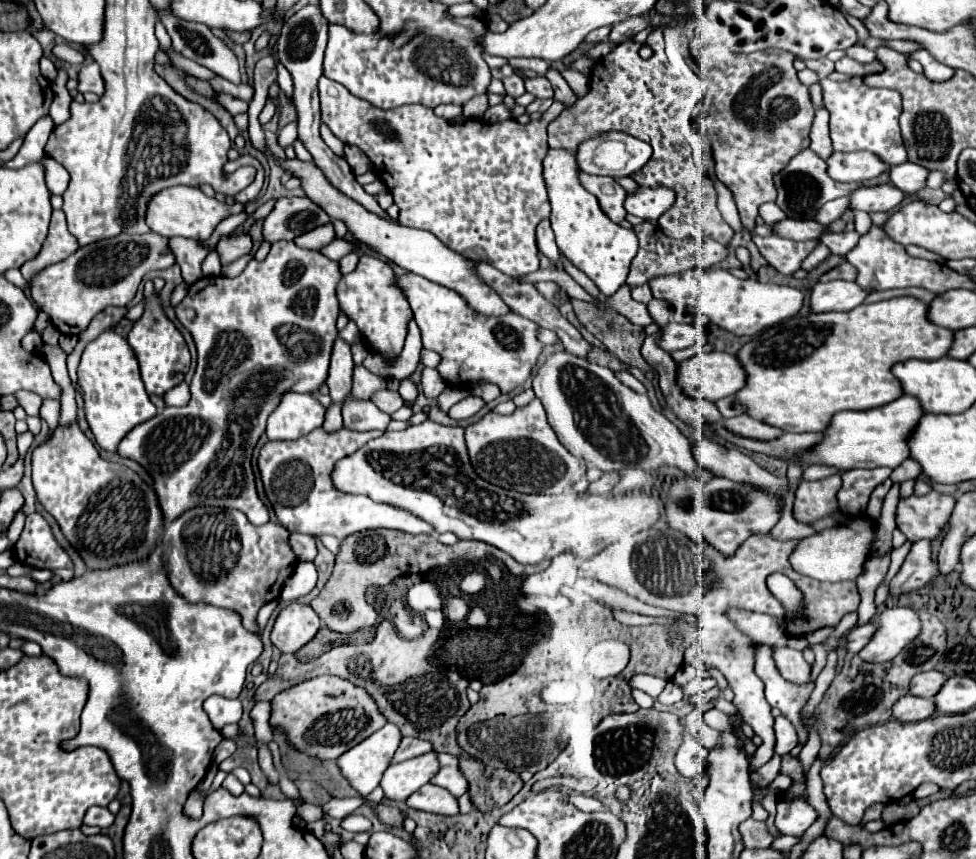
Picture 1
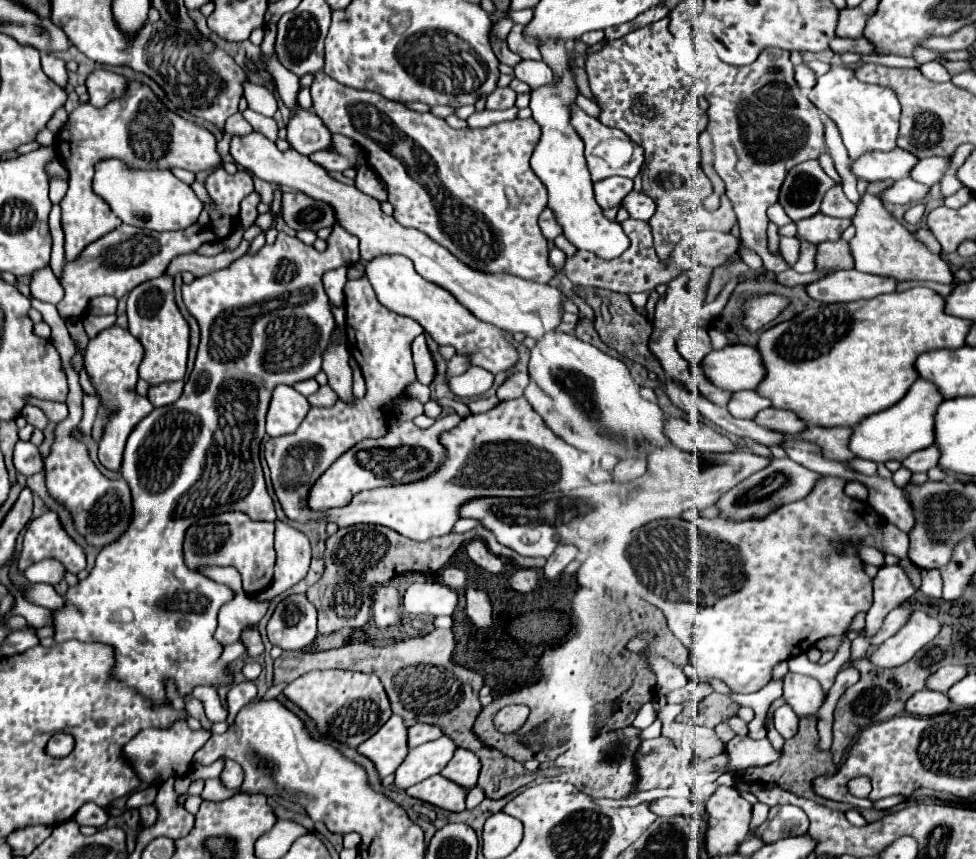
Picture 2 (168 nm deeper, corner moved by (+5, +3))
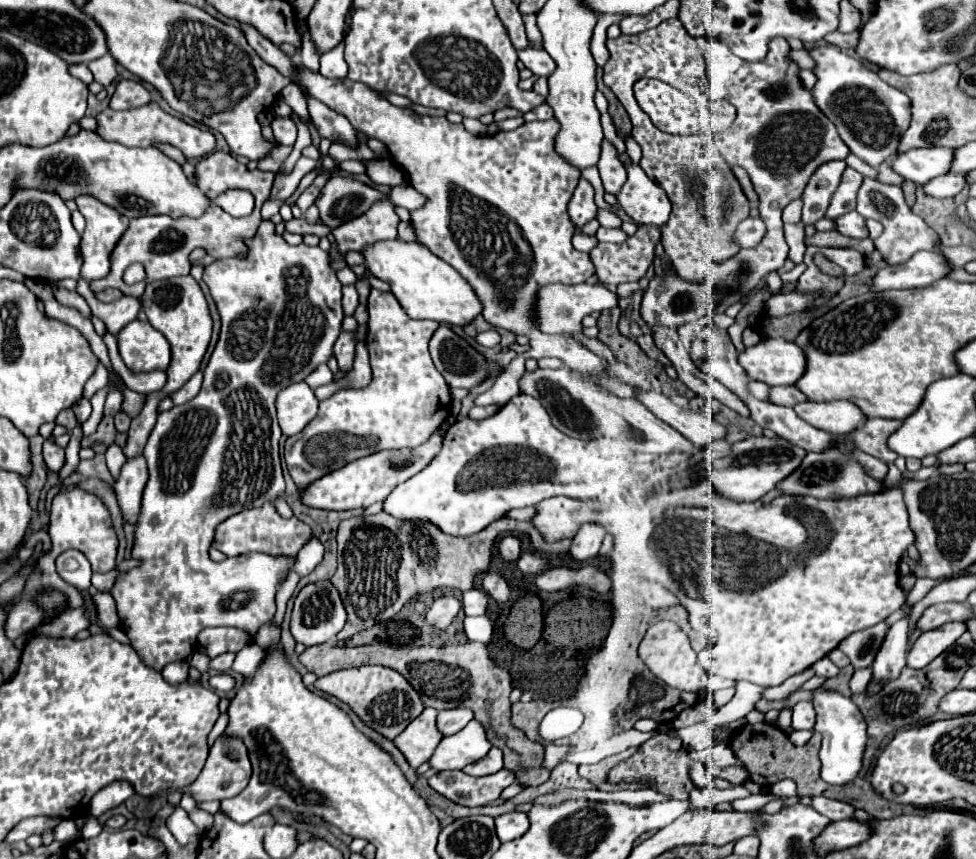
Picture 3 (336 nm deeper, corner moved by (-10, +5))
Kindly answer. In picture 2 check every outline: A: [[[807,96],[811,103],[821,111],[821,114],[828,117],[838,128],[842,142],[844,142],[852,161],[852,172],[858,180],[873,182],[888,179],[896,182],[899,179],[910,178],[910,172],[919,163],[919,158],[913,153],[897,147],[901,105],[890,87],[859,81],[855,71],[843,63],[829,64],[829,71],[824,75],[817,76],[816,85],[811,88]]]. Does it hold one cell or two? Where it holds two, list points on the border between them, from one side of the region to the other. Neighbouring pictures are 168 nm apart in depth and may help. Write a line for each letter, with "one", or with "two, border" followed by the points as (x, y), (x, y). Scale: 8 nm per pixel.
A: two, border (896, 145), (894, 148), (886, 151), (868, 151), (852, 162)

